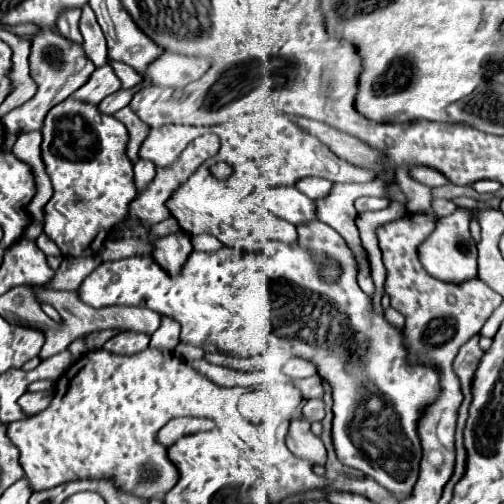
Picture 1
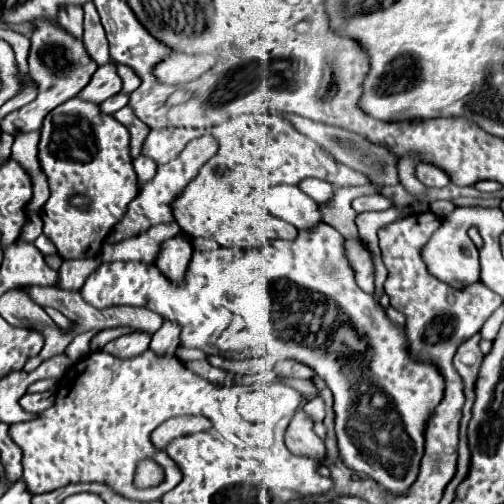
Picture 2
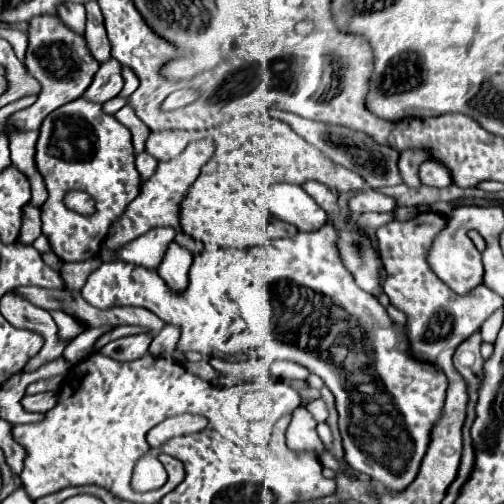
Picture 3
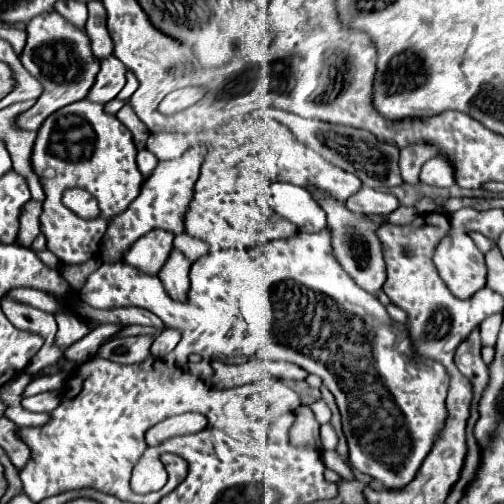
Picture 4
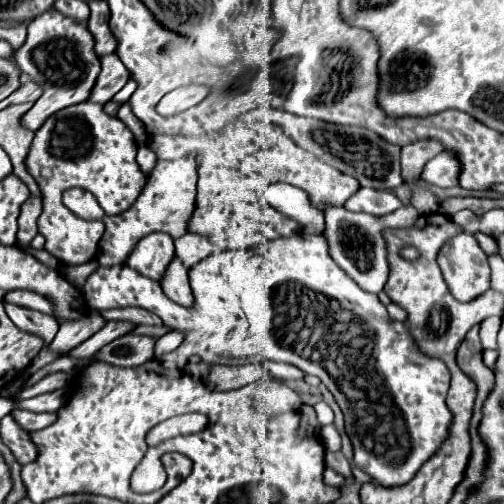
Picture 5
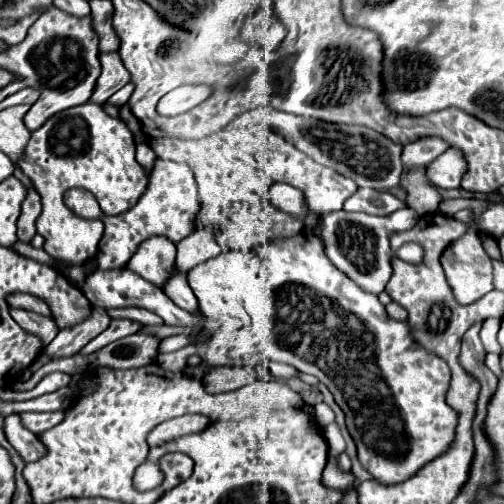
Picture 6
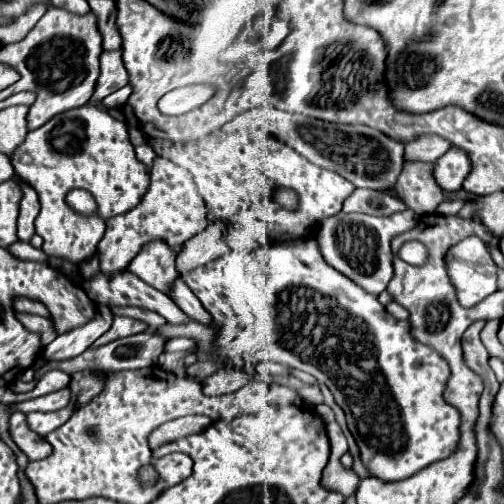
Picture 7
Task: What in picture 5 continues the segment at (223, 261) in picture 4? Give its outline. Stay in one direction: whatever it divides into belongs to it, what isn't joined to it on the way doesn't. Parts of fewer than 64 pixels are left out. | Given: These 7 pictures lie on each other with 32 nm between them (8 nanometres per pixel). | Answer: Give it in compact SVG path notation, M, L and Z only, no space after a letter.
M294 234L290 238L278 238L278 240L272 240L272 242L266 242L254 250L248 250L248 252L234 252L234 250L224 250L224 252L214 252L210 254L208 258L200 260L198 264L194 264L190 268L190 286L192 286L192 296L194 296L194 304L192 306L180 306L176 302L172 302L158 280L152 280L152 278L146 278L142 276L140 272L132 270L130 266L126 264L118 264L118 266L100 266L96 272L90 274L90 278L86 280L84 288L80 290L82 292L82 298L84 302L94 308L94 310L108 310L108 308L124 308L124 306L138 306L138 308L146 308L150 312L154 312L156 316L162 318L164 326L168 328L178 328L184 332L184 342L170 354L164 354L160 356L158 360L170 368L170 366L176 366L178 370L182 370L188 362L188 358L192 354L198 354L204 362L208 364L242 364L250 358L268 358L270 350L274 352L272 358L274 360L282 360L282 362L288 362L288 364L294 364L298 366L300 370L304 370L306 374L316 374L322 384L334 394L342 414L344 414L344 426L346 426L346 434L352 442L352 450L354 450L354 464L370 474L376 482L380 482L382 486L386 488L392 488L392 486L402 486L406 482L410 482L416 472L420 470L420 466L432 456L432 452L436 452L436 448L440 446L440 442L446 438L446 432L448 432L448 426L452 422L452 414L448 410L448 406L444 404L446 400L446 392L448 392L448 386L450 386L450 372L448 368L442 364L442 360L436 360L436 358L430 358L430 356L424 356L418 352L406 324L402 322L394 322L388 312L386 312L386 306L378 300L376 294L370 294L370 292L364 292L356 282L352 282L352 278L332 260L330 252L328 252L328 238L324 234Z

